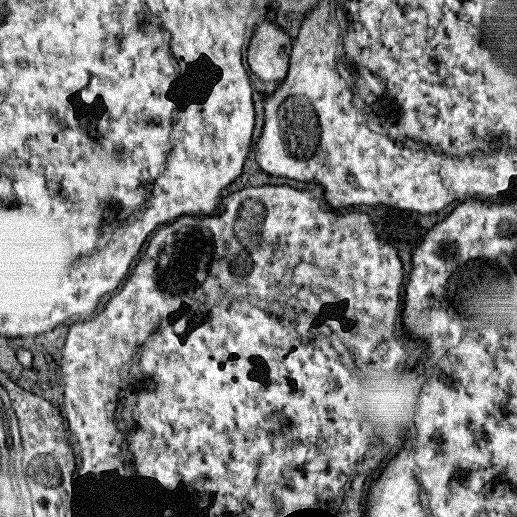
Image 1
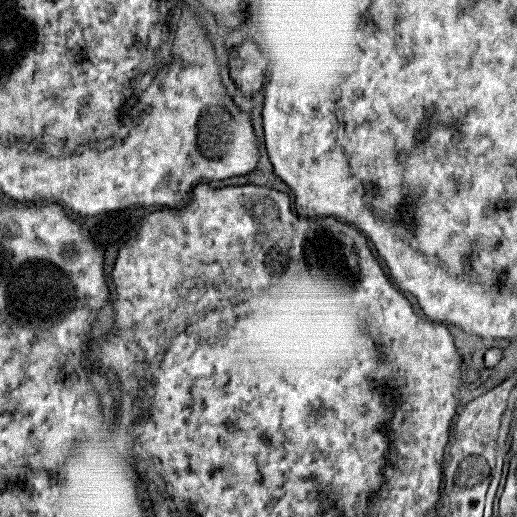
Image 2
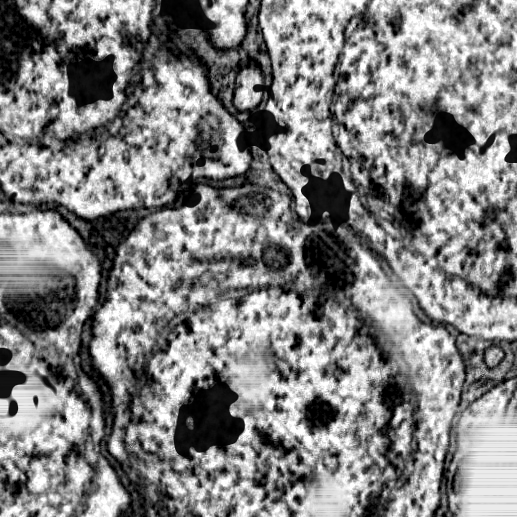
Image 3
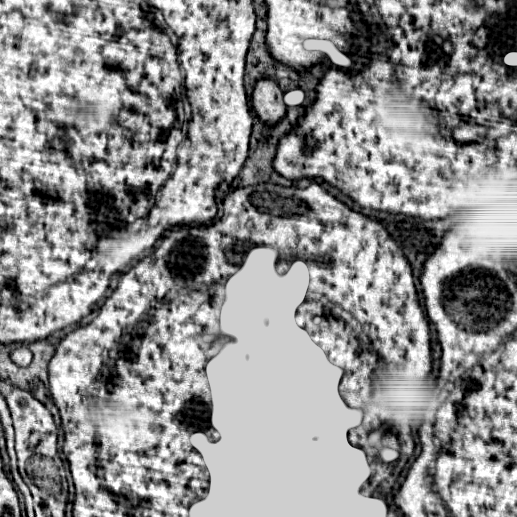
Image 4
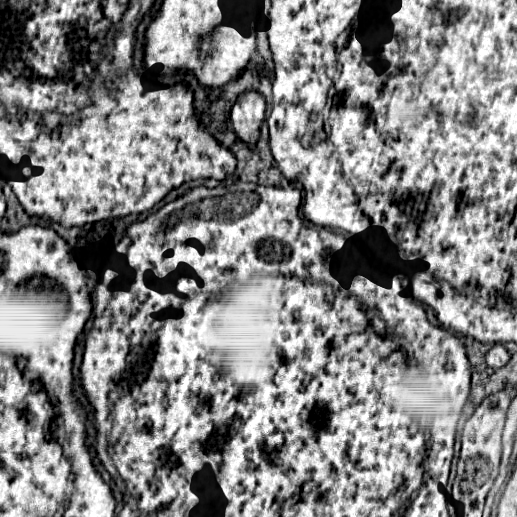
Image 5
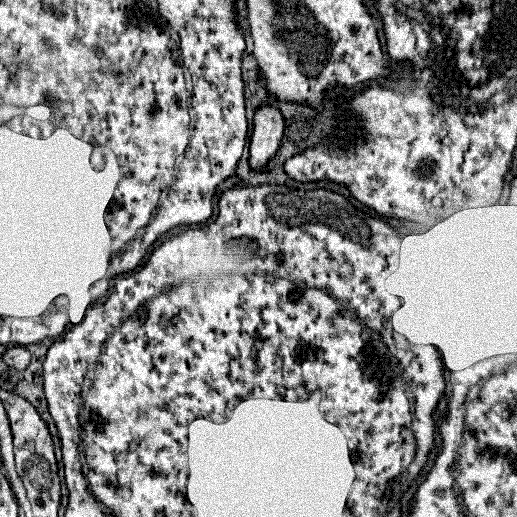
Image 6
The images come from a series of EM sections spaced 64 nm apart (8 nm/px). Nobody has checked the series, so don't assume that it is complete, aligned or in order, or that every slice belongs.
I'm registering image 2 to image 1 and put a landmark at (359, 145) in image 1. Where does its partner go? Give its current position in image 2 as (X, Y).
(157, 145)

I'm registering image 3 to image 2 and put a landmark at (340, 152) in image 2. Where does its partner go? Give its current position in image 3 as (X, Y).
(340, 152)

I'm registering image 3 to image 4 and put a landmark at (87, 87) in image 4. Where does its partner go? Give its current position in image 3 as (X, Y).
(429, 87)

